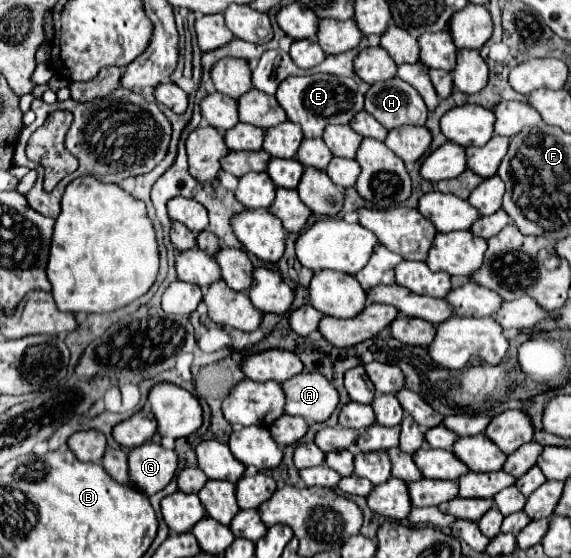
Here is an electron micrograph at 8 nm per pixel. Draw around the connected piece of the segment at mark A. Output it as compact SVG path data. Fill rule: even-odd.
M302 372L282 384L286 394L286 414L302 416L310 424L326 422L338 406L336 388L316 372Z

